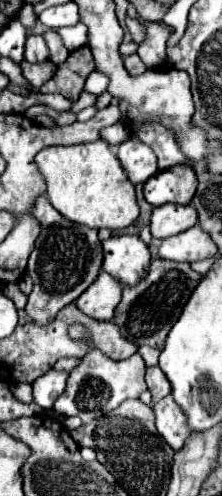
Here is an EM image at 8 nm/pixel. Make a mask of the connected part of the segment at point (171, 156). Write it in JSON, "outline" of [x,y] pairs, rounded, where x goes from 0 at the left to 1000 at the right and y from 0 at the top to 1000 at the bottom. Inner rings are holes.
{"outline":[[[658,250],[658,254],[640,254],[640,258],[613,262],[613,274],[694,302],[716,343],[748,343],[748,339],[775,339],[793,331],[847,327],[847,331],[874,335],[883,351],[928,347],[928,331],[919,327],[856,327],[856,323],[829,319],[829,310],[802,302],[784,270],[766,270],[766,262],[748,262],[739,254]]]}

